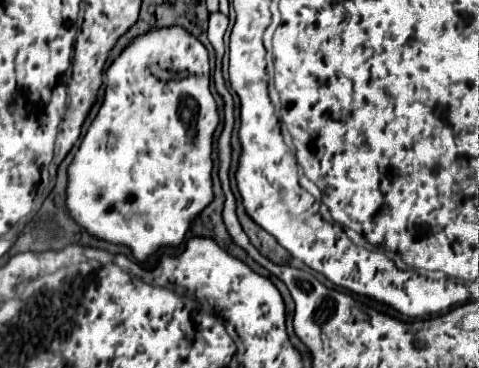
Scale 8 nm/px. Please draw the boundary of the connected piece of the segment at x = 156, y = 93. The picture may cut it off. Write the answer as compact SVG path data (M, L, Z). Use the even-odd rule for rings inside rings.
M172 26L172 28L160 28L160 30L152 30L144 36L138 36L124 52L120 58L116 58L112 62L112 66L106 70L108 76L108 84L106 84L106 94L104 94L104 104L96 116L96 120L92 122L92 126L88 128L80 150L74 158L74 162L68 168L68 210L70 214L74 214L74 220L84 226L90 234L108 240L112 244L124 244L132 248L132 254L136 260L144 262L152 252L156 252L162 246L178 246L184 240L184 234L190 228L190 222L194 220L196 214L200 214L210 202L212 202L212 180L210 180L210 172L212 172L212 134L218 126L218 110L216 110L216 100L210 92L210 66L208 66L208 52L204 48L204 44L200 40L196 40L192 34L188 34L184 28L180 26ZM158 64L160 68L168 70L168 72L188 72L186 78L158 78L152 74L150 66Z

